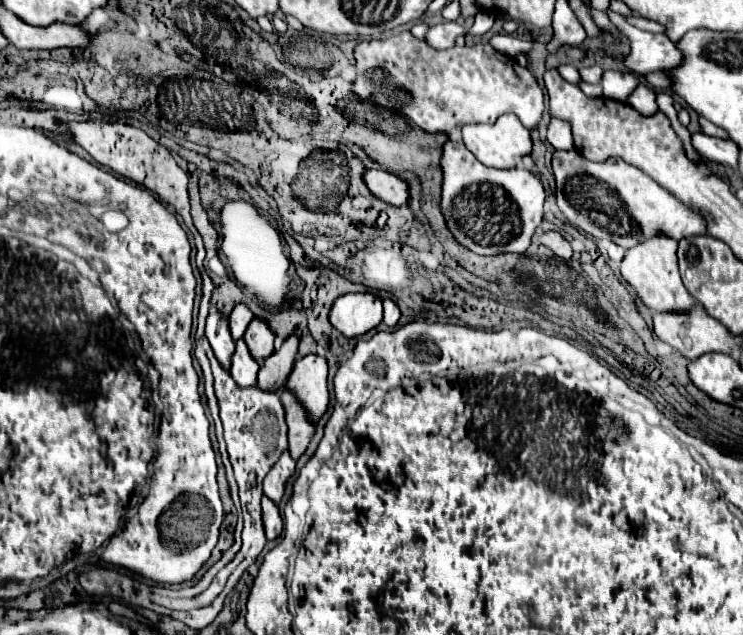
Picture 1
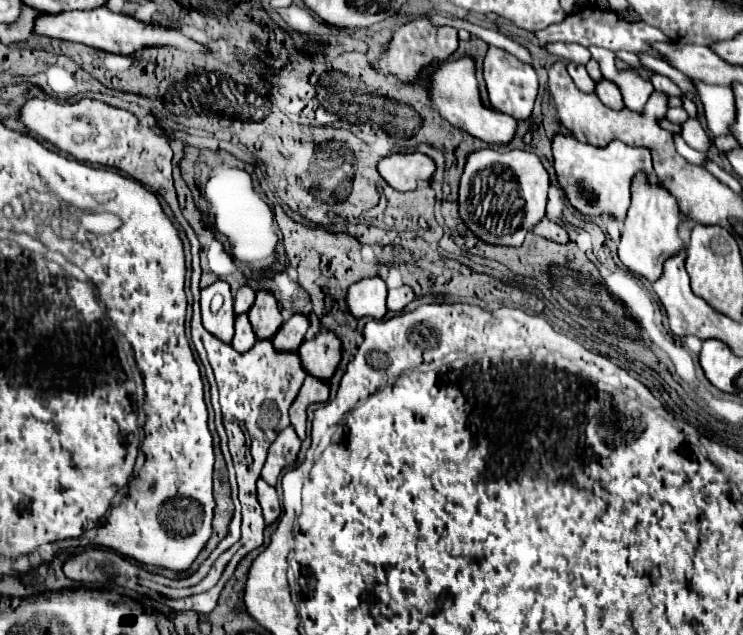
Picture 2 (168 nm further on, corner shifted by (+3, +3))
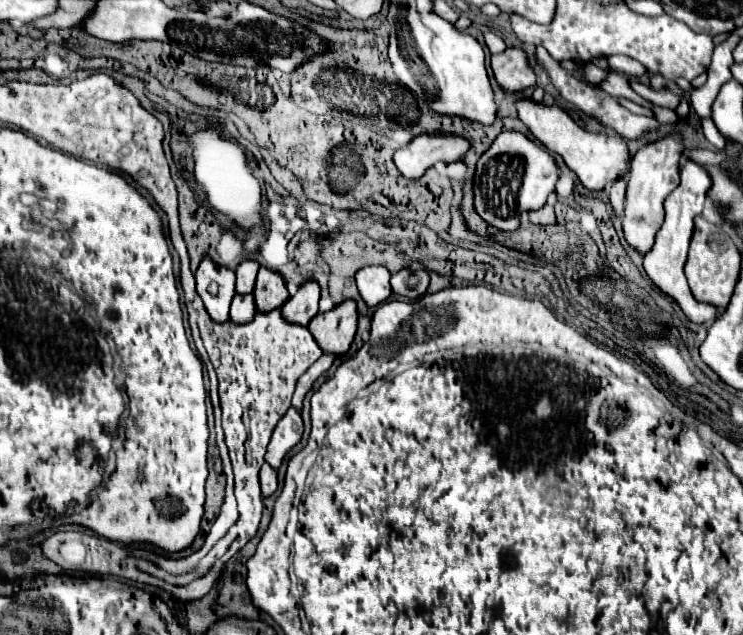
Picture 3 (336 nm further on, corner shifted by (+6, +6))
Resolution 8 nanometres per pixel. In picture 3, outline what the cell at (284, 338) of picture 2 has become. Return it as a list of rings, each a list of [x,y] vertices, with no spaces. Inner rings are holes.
[[[309,281],[299,291],[287,299],[287,303],[281,307],[281,315],[287,323],[295,325],[307,325],[317,315],[317,303],[319,303],[319,287],[317,283]]]

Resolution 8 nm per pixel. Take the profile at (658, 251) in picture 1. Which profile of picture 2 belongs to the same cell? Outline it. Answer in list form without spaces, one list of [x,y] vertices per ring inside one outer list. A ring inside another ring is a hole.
[[[640,172],[632,178],[632,204],[622,226],[622,236],[618,244],[618,256],[632,272],[640,272],[646,280],[654,282],[662,274],[662,264],[668,256],[682,248],[682,238],[678,236],[680,210],[676,198],[660,184],[656,174]]]

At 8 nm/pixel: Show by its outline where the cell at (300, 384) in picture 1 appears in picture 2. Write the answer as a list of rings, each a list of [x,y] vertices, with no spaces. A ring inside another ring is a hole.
[[[322,330],[312,340],[302,342],[300,356],[308,374],[330,380],[342,358],[342,340],[332,330]]]

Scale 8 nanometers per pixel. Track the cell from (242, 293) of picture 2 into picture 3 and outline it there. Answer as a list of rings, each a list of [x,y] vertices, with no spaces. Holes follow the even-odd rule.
[[[243,261],[237,267],[235,273],[237,273],[237,293],[239,295],[247,295],[253,291],[257,271],[259,271],[259,263],[255,263],[255,261]]]

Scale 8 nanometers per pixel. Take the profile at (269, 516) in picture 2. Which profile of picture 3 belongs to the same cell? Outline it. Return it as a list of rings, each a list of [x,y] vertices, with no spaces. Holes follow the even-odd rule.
[[[263,463],[259,471],[259,481],[261,481],[263,497],[271,497],[277,491],[277,471],[273,471],[267,463]]]

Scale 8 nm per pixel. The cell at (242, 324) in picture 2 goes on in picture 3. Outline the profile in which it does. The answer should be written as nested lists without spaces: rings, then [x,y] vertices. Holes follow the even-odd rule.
[[[235,295],[231,303],[231,323],[251,323],[255,319],[255,303],[253,295]]]

